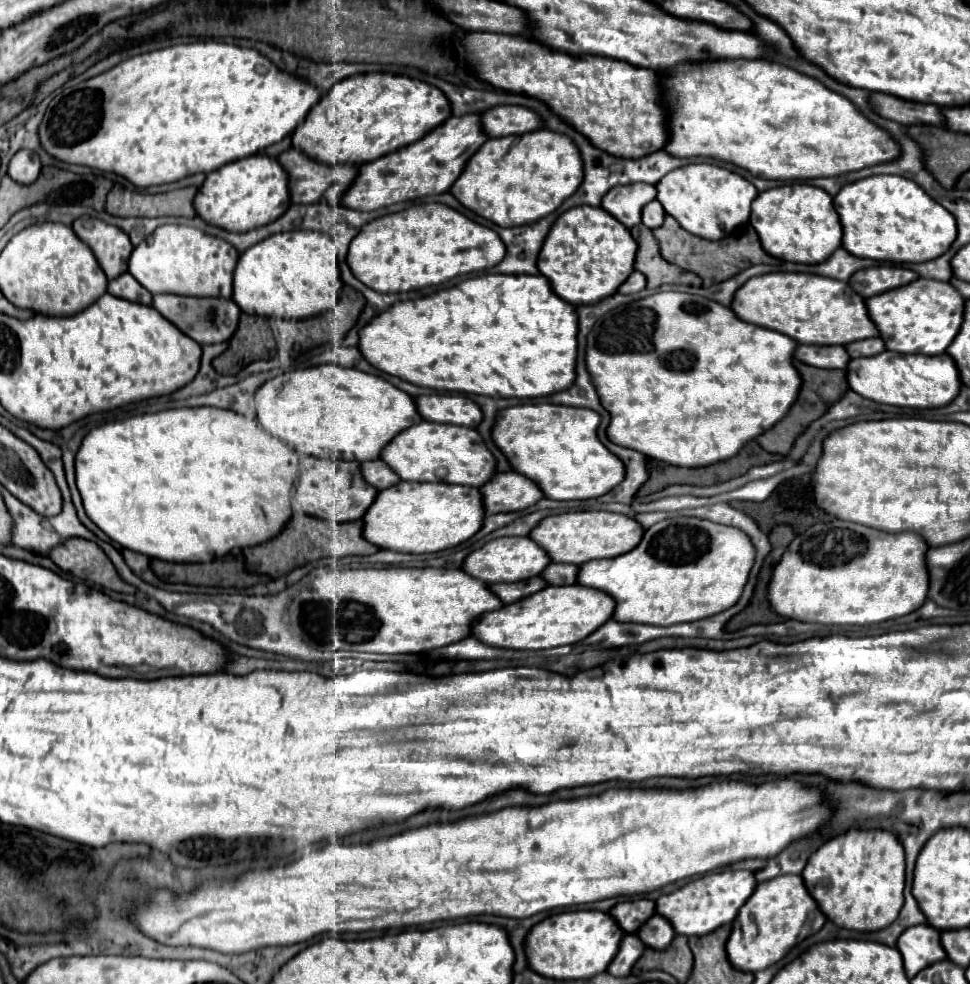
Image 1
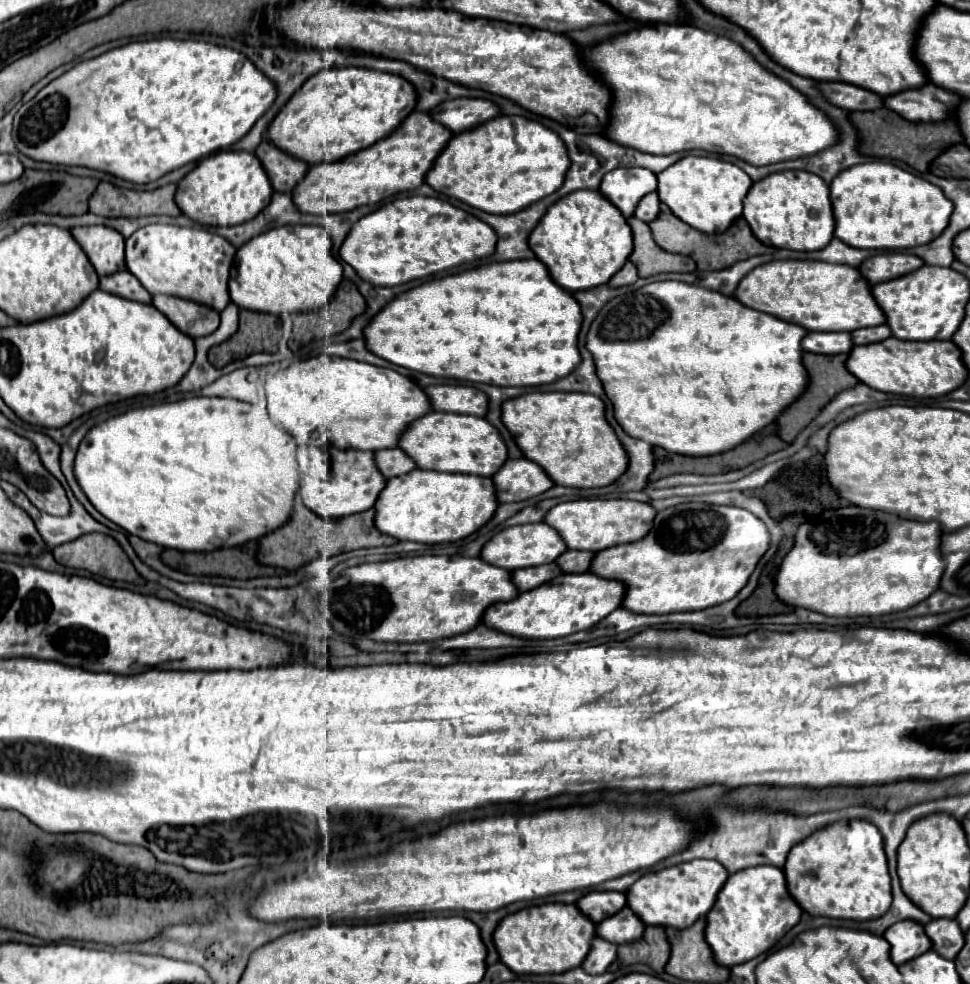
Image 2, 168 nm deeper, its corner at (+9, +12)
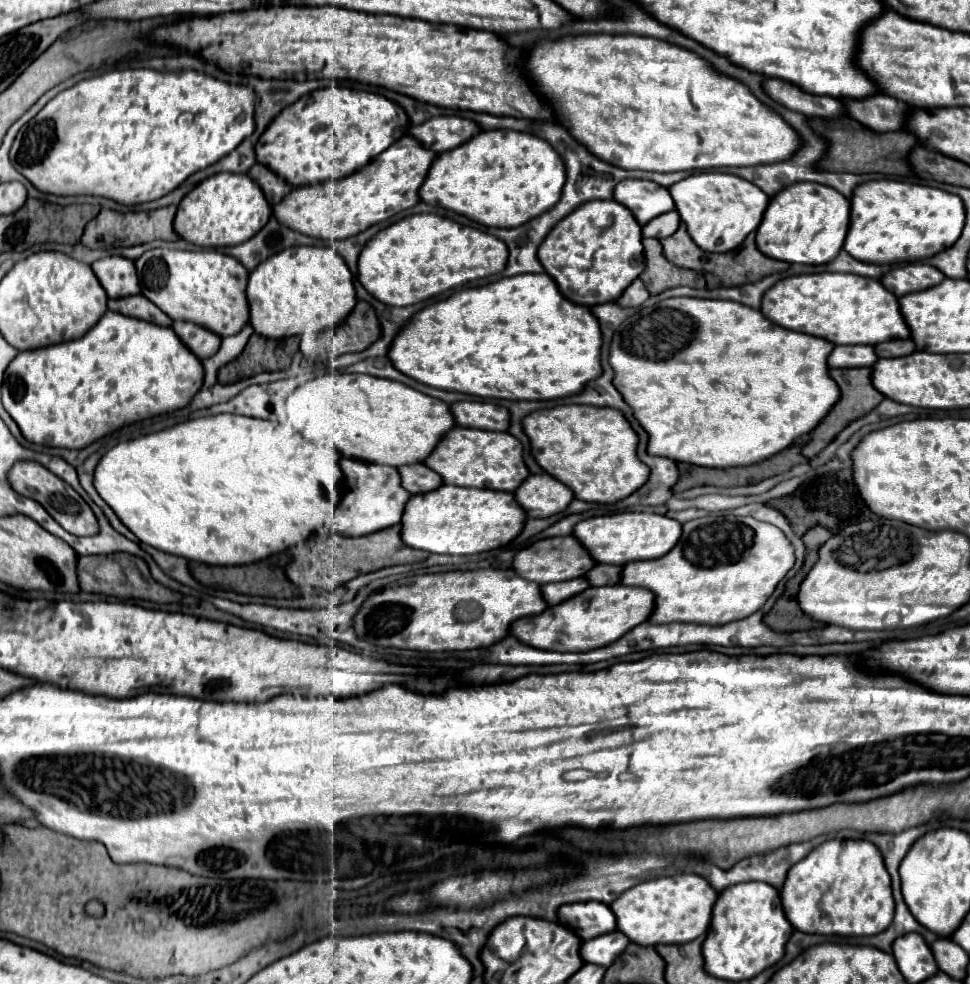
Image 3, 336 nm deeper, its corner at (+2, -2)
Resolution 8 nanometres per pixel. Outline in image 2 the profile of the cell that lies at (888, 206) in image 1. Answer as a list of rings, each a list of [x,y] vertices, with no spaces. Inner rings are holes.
[[[888,162],[856,164],[840,172],[830,184],[836,238],[848,246],[868,250],[900,250],[932,242],[948,226],[952,202],[944,192]]]

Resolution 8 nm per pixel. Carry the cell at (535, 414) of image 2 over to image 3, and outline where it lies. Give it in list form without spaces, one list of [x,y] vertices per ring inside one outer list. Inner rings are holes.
[[[577,404],[545,408],[525,418],[523,430],[531,440],[535,460],[567,484],[579,500],[613,504],[637,492],[649,478],[649,466],[637,458],[639,436],[619,410]]]

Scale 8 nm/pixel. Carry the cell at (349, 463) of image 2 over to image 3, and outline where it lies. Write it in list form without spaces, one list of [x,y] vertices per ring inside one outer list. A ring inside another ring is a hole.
[[[343,458],[339,466],[345,480],[341,484],[341,500],[335,504],[333,516],[325,524],[331,532],[343,536],[367,536],[401,522],[405,504],[411,498],[411,494],[401,486],[401,476],[397,468]]]

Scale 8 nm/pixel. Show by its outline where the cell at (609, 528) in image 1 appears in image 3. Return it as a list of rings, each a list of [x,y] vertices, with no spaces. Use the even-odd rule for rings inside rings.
[[[623,512],[611,516],[595,516],[575,526],[575,536],[591,552],[597,562],[625,566],[635,560],[649,560],[665,556],[681,538],[681,524],[669,516],[647,512]]]

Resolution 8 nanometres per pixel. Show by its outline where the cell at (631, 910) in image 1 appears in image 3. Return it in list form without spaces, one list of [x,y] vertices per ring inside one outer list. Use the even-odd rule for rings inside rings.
[[[603,902],[563,904],[557,908],[557,920],[569,926],[581,940],[591,940],[615,930],[615,916]]]

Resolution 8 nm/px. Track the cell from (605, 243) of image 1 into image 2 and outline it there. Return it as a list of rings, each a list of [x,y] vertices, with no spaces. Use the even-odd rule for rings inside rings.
[[[578,190],[560,198],[556,204],[548,208],[548,212],[542,216],[542,220],[530,234],[530,248],[536,254],[536,258],[546,264],[552,280],[560,288],[568,292],[578,292],[606,284],[624,266],[632,250],[632,232],[620,210],[598,190]]]

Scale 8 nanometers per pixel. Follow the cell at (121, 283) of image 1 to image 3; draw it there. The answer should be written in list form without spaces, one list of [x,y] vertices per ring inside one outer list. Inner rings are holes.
[[[141,294],[121,298],[121,300],[109,300],[109,310],[137,318],[137,320],[145,320],[145,322],[151,322],[157,326],[171,326],[173,324],[173,320],[167,314],[163,314],[153,302],[149,302]]]

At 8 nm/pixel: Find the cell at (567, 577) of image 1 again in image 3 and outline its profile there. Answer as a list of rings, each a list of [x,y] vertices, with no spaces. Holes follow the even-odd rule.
[[[597,564],[589,576],[591,586],[609,586],[609,584],[619,584],[621,580],[621,566],[611,566],[611,564]]]

